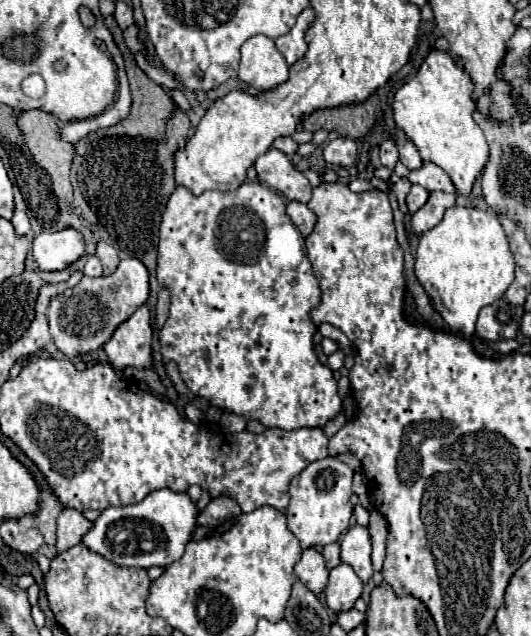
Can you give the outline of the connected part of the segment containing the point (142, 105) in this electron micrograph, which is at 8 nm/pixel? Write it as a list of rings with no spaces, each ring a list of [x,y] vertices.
[[[109,16],[109,18],[105,18],[105,24],[107,24],[107,28],[113,32],[113,38],[115,38],[115,42],[117,42],[117,46],[119,46],[123,58],[125,58],[125,68],[127,68],[127,76],[129,76],[129,86],[131,86],[133,104],[131,104],[129,116],[127,116],[125,120],[117,122],[115,126],[111,126],[111,128],[107,128],[107,130],[99,130],[97,134],[99,134],[99,136],[101,136],[101,134],[103,134],[103,136],[143,136],[143,138],[161,140],[161,136],[163,136],[163,132],[165,132],[165,124],[167,124],[167,120],[169,120],[169,112],[173,112],[173,106],[175,106],[175,104],[173,104],[173,100],[165,94],[165,90],[163,90],[159,84],[155,84],[155,82],[137,66],[137,62],[135,62],[135,58],[133,58],[133,52],[127,48],[125,40],[123,40],[123,32],[121,32],[121,28],[117,26],[117,20],[115,20],[113,16]]]

